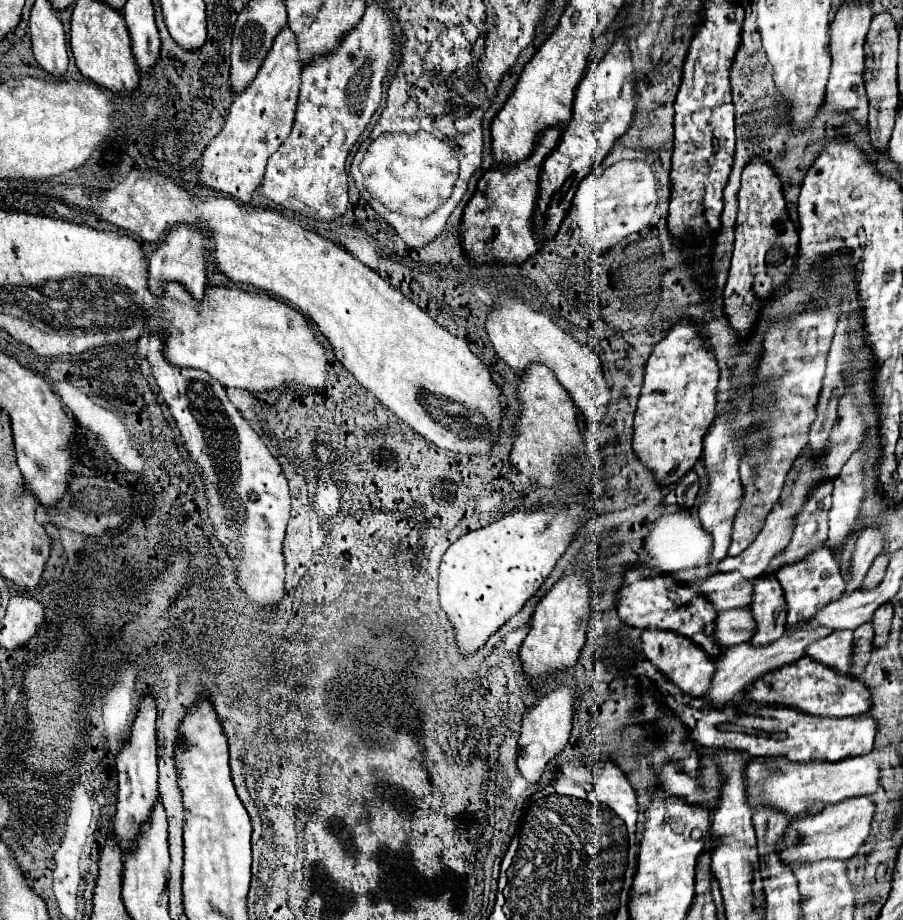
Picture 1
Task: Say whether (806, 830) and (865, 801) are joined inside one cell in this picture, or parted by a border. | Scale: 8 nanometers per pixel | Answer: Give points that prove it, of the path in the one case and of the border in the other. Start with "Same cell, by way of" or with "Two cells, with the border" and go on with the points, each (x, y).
Same cell, by way of (835, 812)

